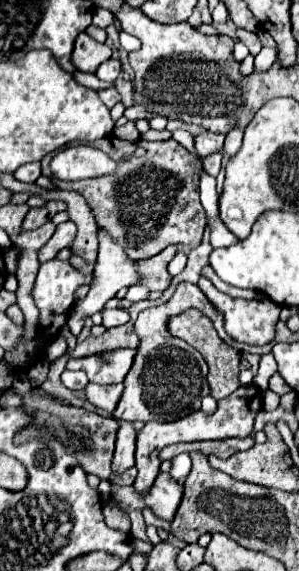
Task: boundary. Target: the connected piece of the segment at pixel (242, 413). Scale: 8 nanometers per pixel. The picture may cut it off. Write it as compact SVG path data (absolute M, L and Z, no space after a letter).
M249 384L249 386L239 386L231 396L227 396L225 400L219 400L217 402L217 410L213 414L205 414L203 410L197 410L197 412L191 412L175 422L147 422L145 428L139 432L137 436L137 452L135 452L135 460L137 460L137 480L135 480L135 488L137 492L147 492L157 474L159 474L159 466L161 466L161 460L159 460L159 452L165 448L165 446L171 446L171 444L179 444L179 442L199 442L199 440L225 440L225 438L245 438L245 436L251 436L253 432L253 422L255 422L255 416L257 412L263 408L261 404L261 396L263 392L255 386L255 384Z

